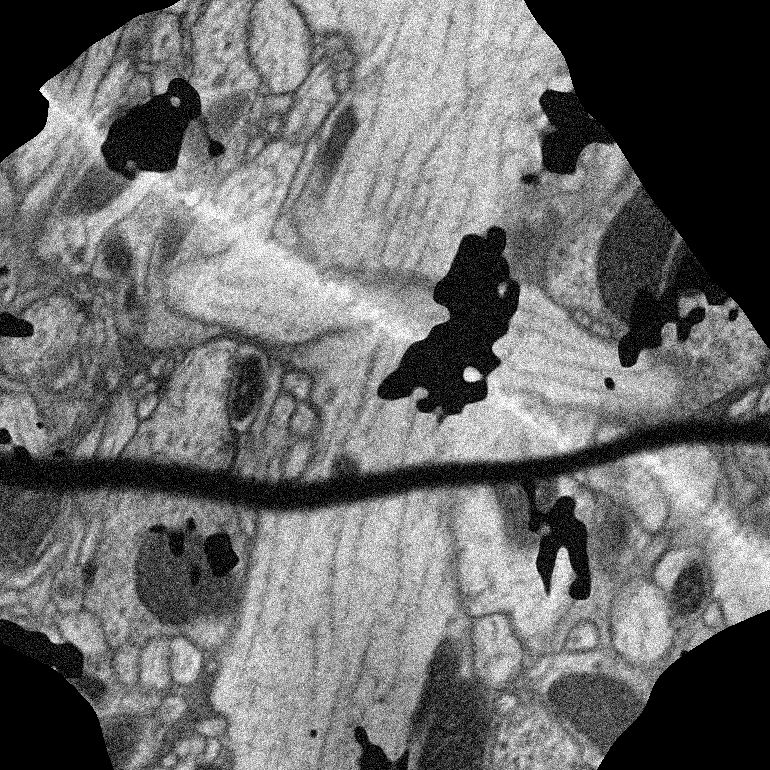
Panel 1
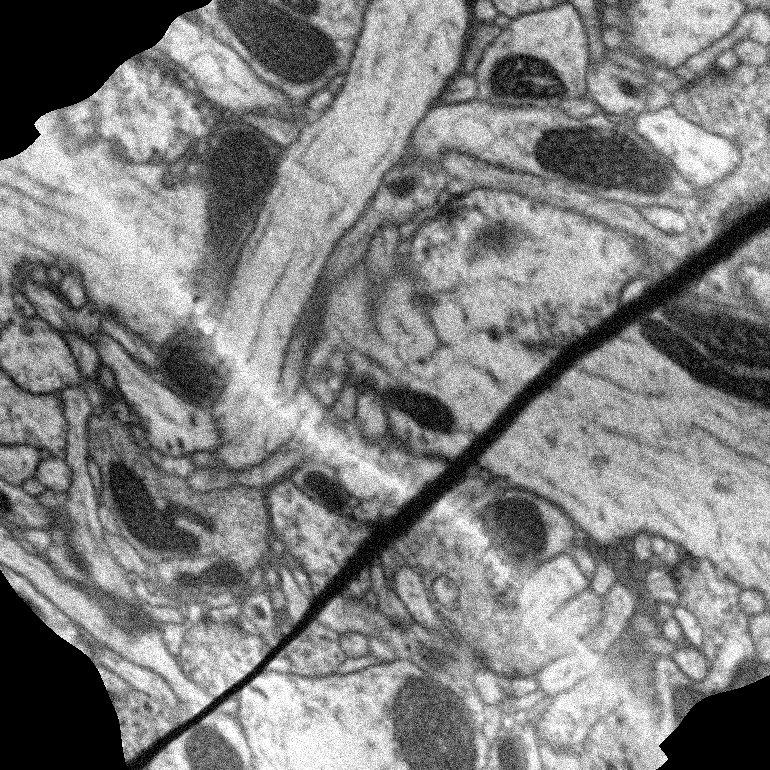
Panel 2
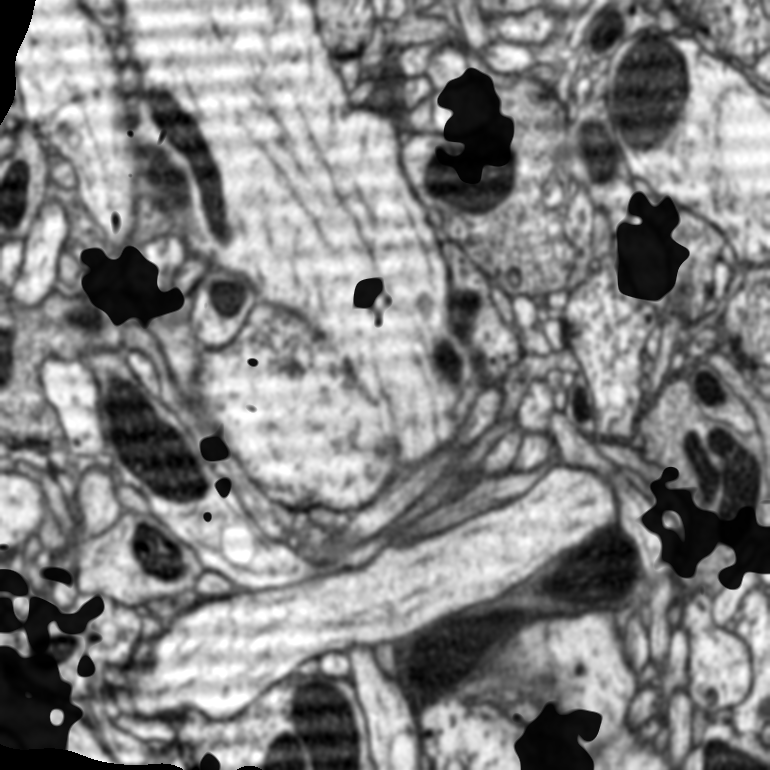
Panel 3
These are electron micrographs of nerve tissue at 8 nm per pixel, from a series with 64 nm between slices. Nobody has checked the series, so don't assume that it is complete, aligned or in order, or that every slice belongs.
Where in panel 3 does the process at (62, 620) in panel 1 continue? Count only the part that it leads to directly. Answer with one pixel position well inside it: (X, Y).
(508, 60)

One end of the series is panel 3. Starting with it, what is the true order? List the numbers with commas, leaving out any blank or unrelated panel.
3, 2, 1

